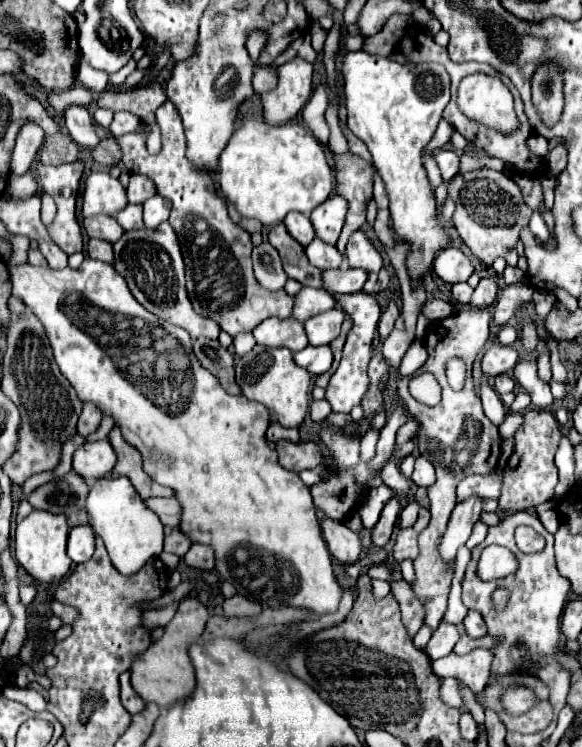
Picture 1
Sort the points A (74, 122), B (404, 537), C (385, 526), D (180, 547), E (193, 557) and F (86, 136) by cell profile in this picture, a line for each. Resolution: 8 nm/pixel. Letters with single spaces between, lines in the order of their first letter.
A F
B
C
D
E

